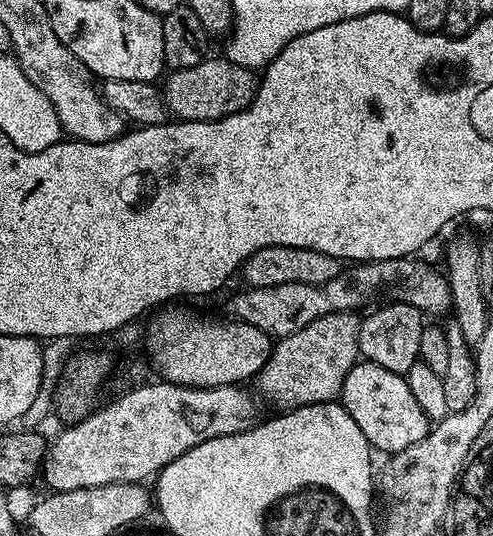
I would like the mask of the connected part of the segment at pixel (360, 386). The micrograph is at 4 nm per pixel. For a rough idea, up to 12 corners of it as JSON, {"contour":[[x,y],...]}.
{"contour":[[368,361],[339,402],[370,448],[402,451],[431,420],[405,376]]}

